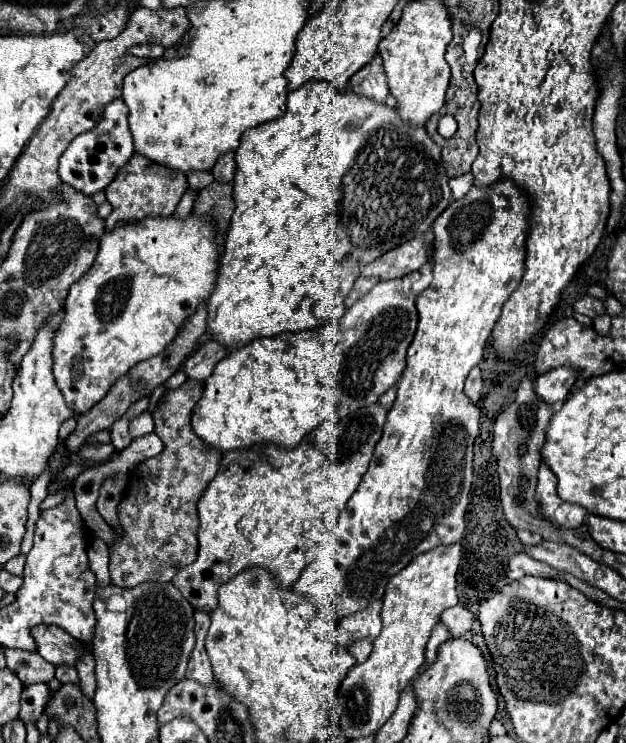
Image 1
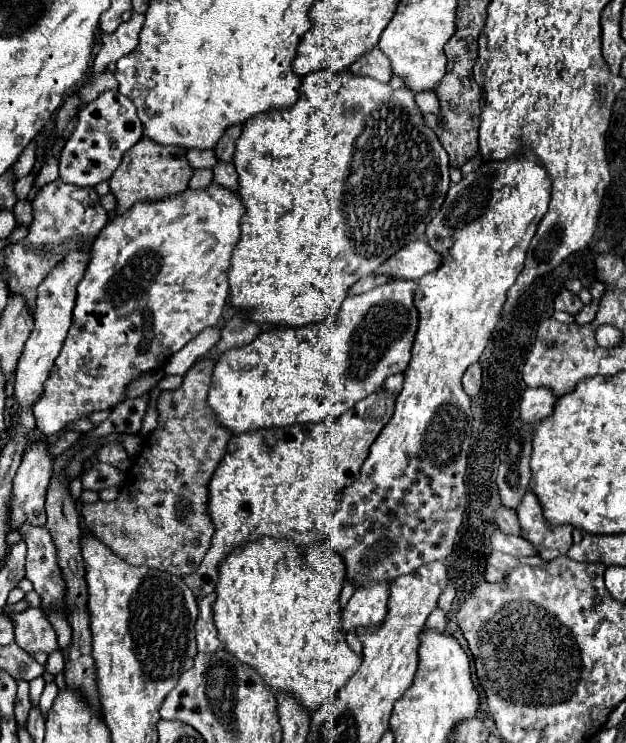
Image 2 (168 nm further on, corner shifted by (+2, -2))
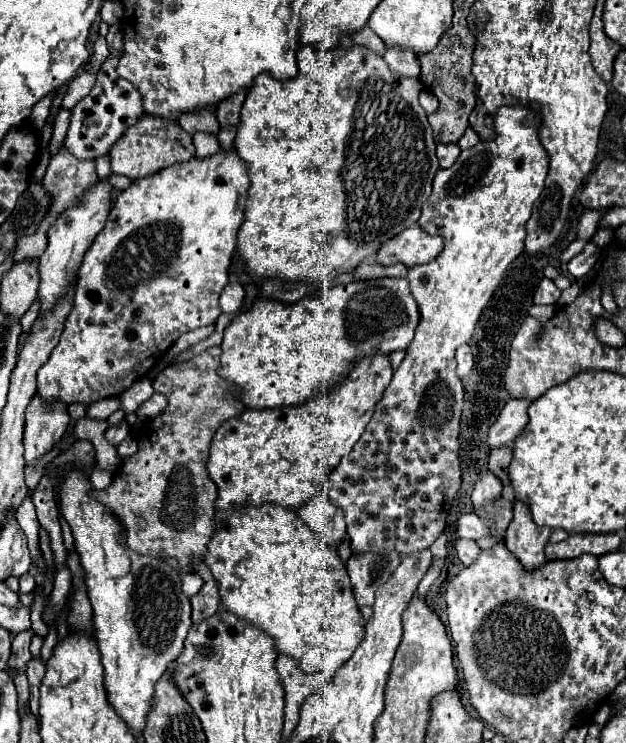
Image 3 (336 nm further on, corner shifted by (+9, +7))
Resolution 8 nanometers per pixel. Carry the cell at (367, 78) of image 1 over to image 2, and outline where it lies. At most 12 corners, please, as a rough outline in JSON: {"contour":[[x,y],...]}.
{"contour":[[378,46],[360,56],[350,72],[380,82],[392,78],[390,60]]}

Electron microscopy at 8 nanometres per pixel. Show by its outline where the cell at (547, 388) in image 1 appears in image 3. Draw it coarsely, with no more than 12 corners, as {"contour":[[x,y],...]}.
{"contour":[[509,399],[495,425],[489,447],[511,445],[527,425],[531,401]]}

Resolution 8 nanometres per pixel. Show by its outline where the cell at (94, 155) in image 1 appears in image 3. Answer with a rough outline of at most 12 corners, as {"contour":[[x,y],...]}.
{"contour":[[117,25],[91,93],[71,109],[63,147],[97,159],[143,117],[135,87],[115,71]]}

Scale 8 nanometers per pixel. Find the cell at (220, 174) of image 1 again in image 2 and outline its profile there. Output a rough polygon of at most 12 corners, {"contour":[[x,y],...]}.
{"contour":[[234,124],[216,144],[218,160],[232,160],[242,126]]}

